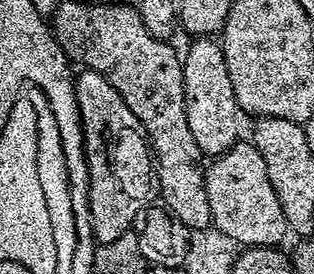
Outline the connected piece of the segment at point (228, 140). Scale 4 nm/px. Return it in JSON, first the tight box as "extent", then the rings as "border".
{"extent":[181,36,239,156],"border":[[[197,36],[190,42],[193,43],[189,51],[184,51],[181,64],[187,124],[191,127],[191,136],[195,136],[195,144],[199,144],[202,155],[216,156],[227,152],[239,141],[235,88],[231,88],[231,76],[227,76],[227,60],[221,51],[220,41],[209,36]]]}

